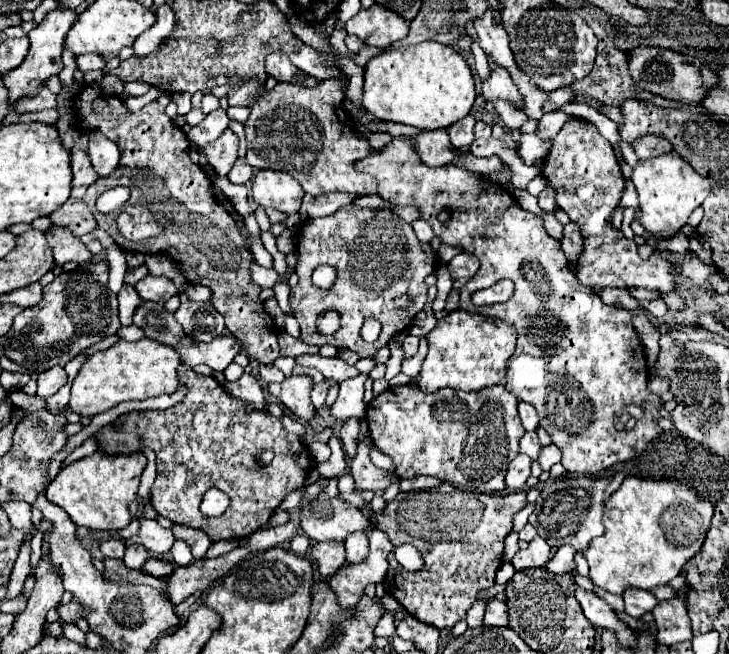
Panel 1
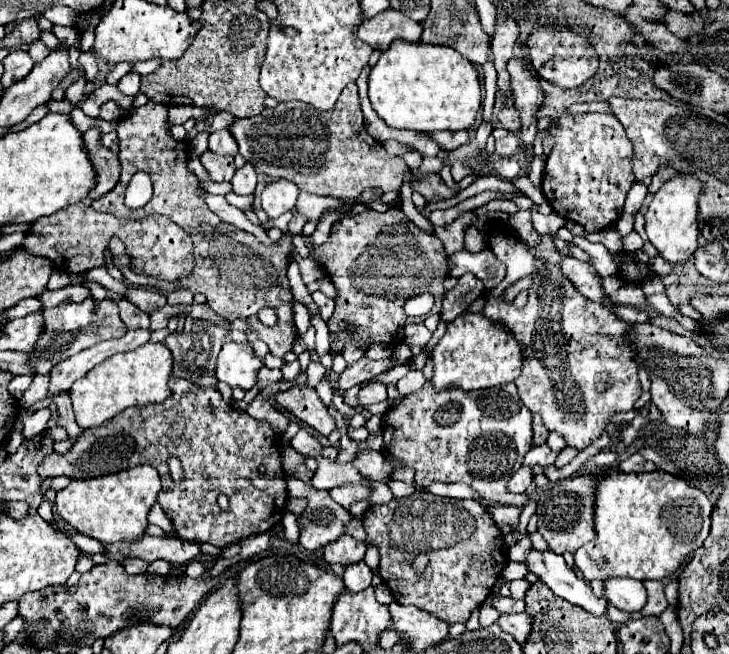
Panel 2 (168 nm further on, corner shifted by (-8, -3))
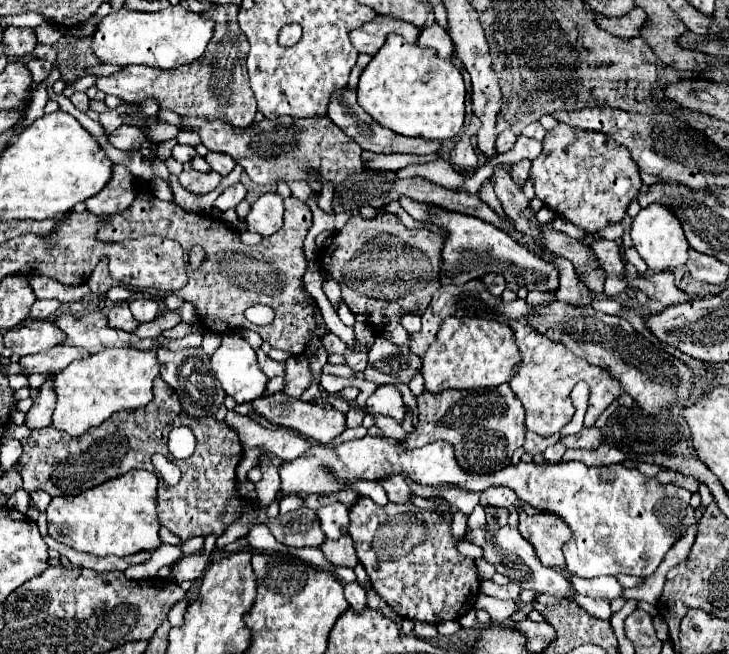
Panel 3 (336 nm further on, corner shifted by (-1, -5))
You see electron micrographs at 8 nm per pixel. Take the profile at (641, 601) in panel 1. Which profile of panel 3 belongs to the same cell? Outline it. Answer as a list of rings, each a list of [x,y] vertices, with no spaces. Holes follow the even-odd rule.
[[[569,576],[575,592],[585,594],[589,598],[619,598],[623,588],[613,576],[597,576],[597,578],[579,578],[579,576]]]

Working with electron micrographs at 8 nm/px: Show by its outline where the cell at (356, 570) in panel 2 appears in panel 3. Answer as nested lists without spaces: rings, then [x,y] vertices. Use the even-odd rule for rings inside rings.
[[[353,582],[353,584],[345,584],[345,598],[351,606],[351,610],[355,614],[361,614],[365,608],[367,608],[367,596],[365,596],[365,590],[361,588],[361,584]]]

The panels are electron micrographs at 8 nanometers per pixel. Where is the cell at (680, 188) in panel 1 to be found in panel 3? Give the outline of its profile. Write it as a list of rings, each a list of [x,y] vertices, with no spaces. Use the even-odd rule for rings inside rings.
[[[651,204],[637,214],[631,226],[631,238],[633,238],[633,248],[639,252],[639,256],[643,258],[643,262],[651,272],[673,270],[677,266],[683,266],[689,258],[689,244],[685,240],[681,224],[671,212],[671,208],[663,204]]]

